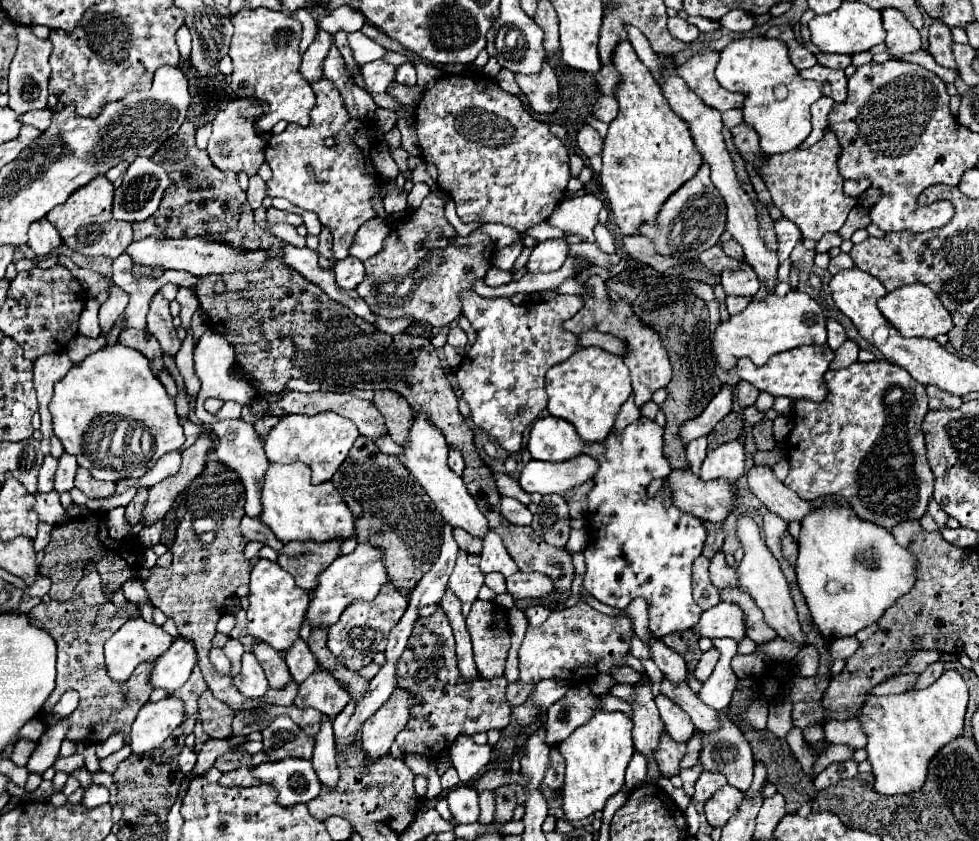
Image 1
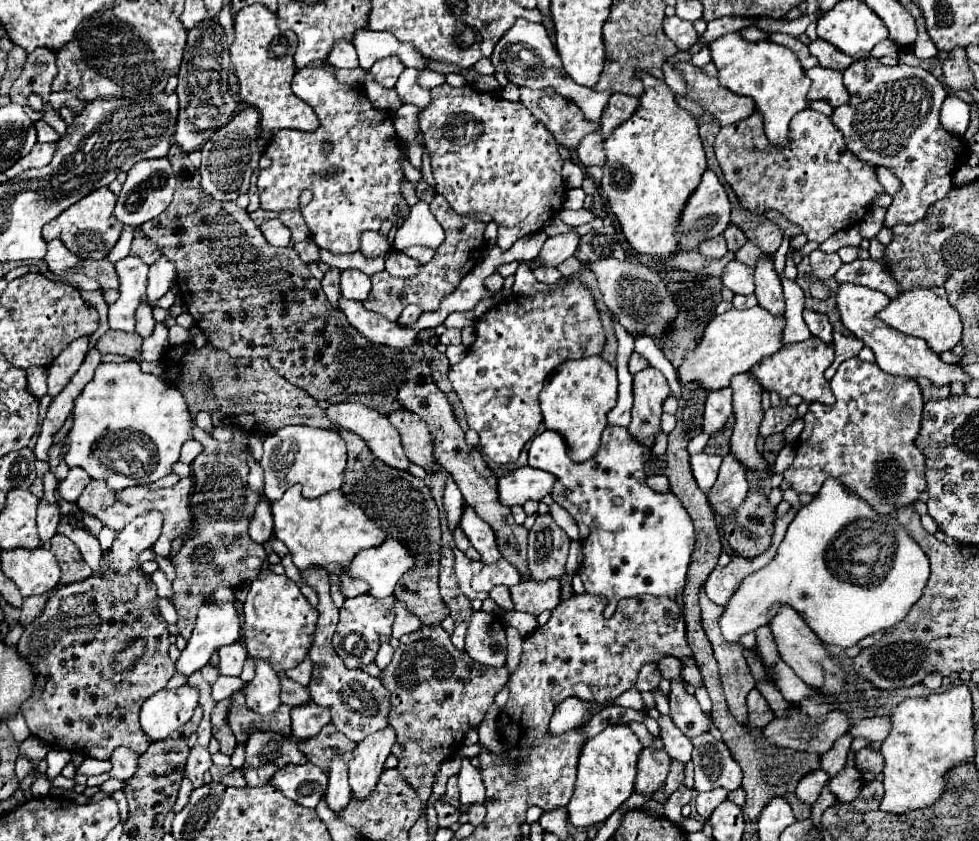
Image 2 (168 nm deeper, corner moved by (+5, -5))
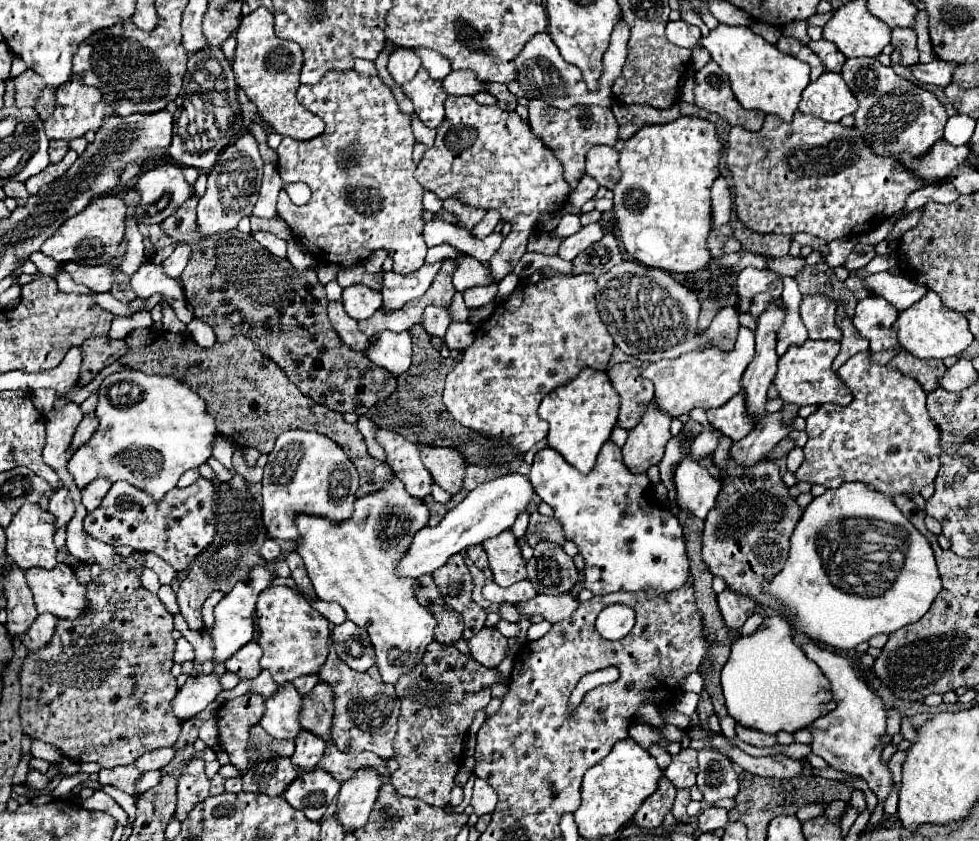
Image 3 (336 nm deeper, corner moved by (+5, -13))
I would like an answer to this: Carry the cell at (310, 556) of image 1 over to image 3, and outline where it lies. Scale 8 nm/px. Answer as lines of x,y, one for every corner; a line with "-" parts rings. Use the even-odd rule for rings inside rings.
328,639
328,659
318,671
320,681
326,681
330,689
334,689
334,743
344,753
360,753
372,751
382,759
390,759
394,755
392,741
396,735
396,721
400,715
400,701
394,693
394,685
378,683
368,673
352,671
344,661
334,653
334,645

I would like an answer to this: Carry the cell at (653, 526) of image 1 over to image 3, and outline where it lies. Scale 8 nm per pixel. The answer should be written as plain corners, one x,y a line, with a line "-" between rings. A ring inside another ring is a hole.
606,441
594,469
582,475
550,447
536,453
530,481
544,503
554,509
566,539
574,541
584,557
584,587
594,595
616,591
654,589
668,593
688,581
688,557
682,525
654,495
646,473
630,473
622,461
620,447

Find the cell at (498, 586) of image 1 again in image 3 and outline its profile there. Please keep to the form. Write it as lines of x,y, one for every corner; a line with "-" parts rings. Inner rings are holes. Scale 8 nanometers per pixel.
500,603
500,609
498,609
498,615
506,621
518,621
520,615
516,611
516,607
512,603

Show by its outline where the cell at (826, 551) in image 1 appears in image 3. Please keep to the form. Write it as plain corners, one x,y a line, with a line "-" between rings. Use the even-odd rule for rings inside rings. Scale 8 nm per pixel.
842,483
838,489
826,489
824,495
816,497
806,509
804,509
804,515
802,519
798,521
792,537
790,537
790,553
786,557
786,563
784,563
784,569
780,573
776,573
772,579
766,579
762,583
762,593
774,597
780,605
782,605
782,619
788,621
790,625
790,633
792,637
808,637
812,641
818,641
822,645
828,645
836,651
852,651
856,645
860,643
866,643
870,641
874,635
878,633
894,633
914,621
918,621
926,609
930,609
934,597
940,593
942,589
942,581
938,577
938,569
936,569
936,561
934,561
934,553
928,545
928,541
914,529
914,525
910,525
910,521
896,509
896,505
892,503
890,497
870,489
868,485
864,483

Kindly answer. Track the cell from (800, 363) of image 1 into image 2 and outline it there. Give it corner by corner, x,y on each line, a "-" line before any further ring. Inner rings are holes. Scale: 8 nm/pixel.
810,337
802,343
790,343
786,347
782,347
780,351
776,351
774,355
762,359
758,365
754,365
750,369
750,373
760,381
760,385
766,391
776,391
780,393
782,399
788,399
790,395
800,395
804,401
814,403
834,403
836,397
830,391
830,383
824,379
824,371
830,367
834,359
834,345
832,343
824,343
818,337

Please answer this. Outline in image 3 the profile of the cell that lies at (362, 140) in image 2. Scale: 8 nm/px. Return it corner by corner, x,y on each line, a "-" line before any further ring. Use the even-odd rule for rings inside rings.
330,71
330,73
326,73
326,77
324,77
322,81
318,81
318,85
300,85
300,87
298,87
298,101
300,101
308,111
316,113
316,115
326,123
326,129
324,129
322,135
318,135
316,139
310,139
310,141
296,141
296,139
284,137
282,143
280,143
280,147
276,149
276,153
278,153
278,173
280,173
280,179
282,179
284,183
302,181
302,183
306,183
306,185
312,189
312,197
310,197
310,201
308,201
306,205
294,205
294,203
290,201
290,197
286,195
286,191
282,189
280,195
278,195
278,217
282,217
282,219
290,225
292,233
296,235
296,239
300,239
300,241
306,245
306,249
308,249
318,261
322,261
322,263
334,263
334,265
340,265
340,267
358,265
358,263
362,263
372,251
384,247
384,249
388,249
388,251
394,251
394,272
406,275
406,273
412,273
412,271
420,269
420,267
424,265
424,257
426,257
428,247
426,247
426,243
424,243
424,239
422,239
422,225
424,225
424,221
422,221
422,211
424,211
424,207
422,207
422,191
424,191
424,189
422,189
422,185
420,185
420,183
416,181
416,177
414,177
416,165
414,165
414,161
412,161
412,147
414,147
414,137
412,137
412,131
410,131
410,121
412,121
412,117
410,117
410,115
404,115
404,113
398,109
394,95
390,93
390,89
388,89
378,77
362,77
362,75
358,75
356,71
346,71
346,73

